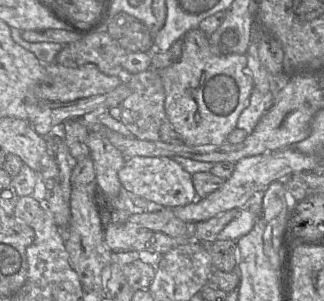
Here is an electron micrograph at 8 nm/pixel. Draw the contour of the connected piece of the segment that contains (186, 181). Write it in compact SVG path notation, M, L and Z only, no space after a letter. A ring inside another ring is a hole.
M136 156L127 159L119 171L119 180L128 192L166 208L185 206L197 199L192 175L169 157Z

